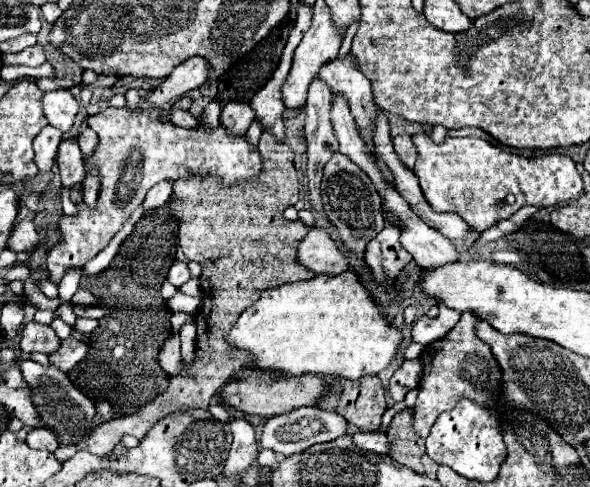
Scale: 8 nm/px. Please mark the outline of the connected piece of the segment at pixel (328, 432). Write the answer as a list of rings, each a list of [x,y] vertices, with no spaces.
[[[298,407],[290,413],[282,413],[282,415],[266,419],[260,443],[264,449],[272,449],[276,455],[292,457],[296,453],[306,451],[308,447],[312,447],[316,443],[332,441],[332,439],[344,435],[344,431],[346,431],[346,421],[340,415],[324,411],[324,409],[316,409],[316,407]]]

